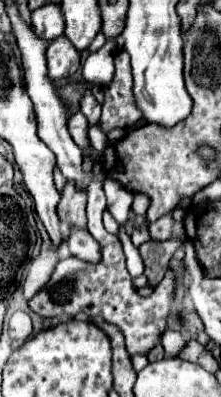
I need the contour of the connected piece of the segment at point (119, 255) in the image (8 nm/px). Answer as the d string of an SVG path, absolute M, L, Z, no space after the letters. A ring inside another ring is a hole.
M102 124L90 126L88 134L90 134L90 140L92 140L94 148L100 152L98 162L94 164L96 186L92 186L92 190L88 190L88 206L86 206L88 232L102 246L102 262L94 266L94 264L88 264L88 262L80 262L78 258L60 260L52 278L48 280L48 284L30 300L30 308L36 314L44 316L44 318L54 318L54 316L62 316L62 314L66 318L74 318L76 312L84 312L84 314L90 314L90 316L100 316L106 322L114 322L122 330L128 354L148 352L150 348L154 348L154 344L158 342L158 338L166 330L166 324L168 324L168 318L170 318L170 312L172 312L174 274L168 272L166 278L160 282L158 290L152 296L142 298L138 294L138 288L132 284L132 276L126 270L126 256L122 252L120 238L106 232L106 228L102 224L102 214L106 210L106 198L104 198L104 190L102 190L104 174L100 174L100 158L102 158L104 146L108 144L108 138L106 138L106 132L104 132Z

